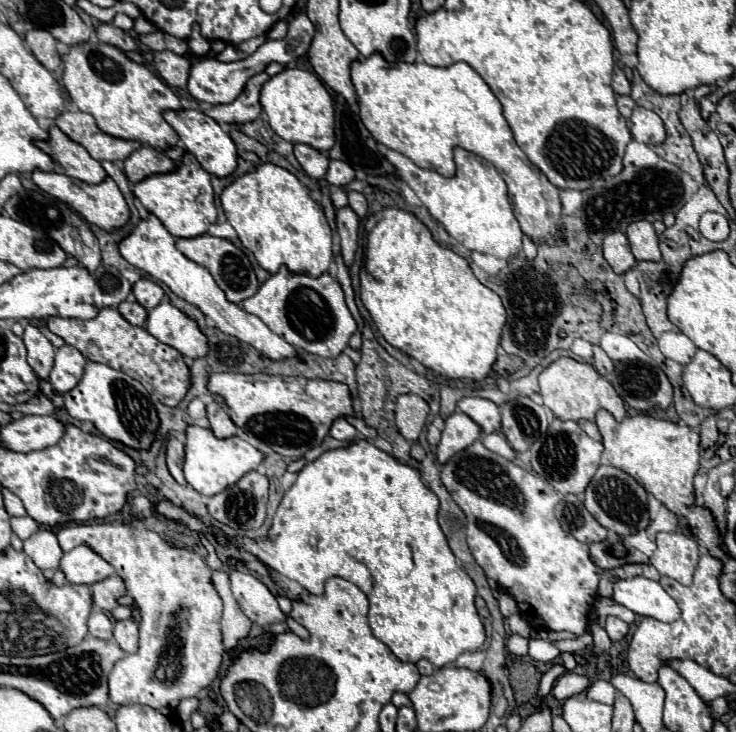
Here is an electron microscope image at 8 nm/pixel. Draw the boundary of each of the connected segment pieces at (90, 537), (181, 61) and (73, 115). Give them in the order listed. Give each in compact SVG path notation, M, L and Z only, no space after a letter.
M102 522L102 524L68 524L68 526L62 526L58 530L58 542L62 546L64 552L72 550L74 546L78 544L88 544L94 552L98 552L106 562L110 562L118 576L124 580L126 584L126 590L128 594L132 596L134 604L138 606L140 610L140 648L136 654L128 654L126 658L122 658L120 662L114 664L110 676L108 676L108 696L112 698L112 702L116 704L146 704L146 706L152 706L152 708L176 708L180 704L180 700L184 698L192 698L192 696L198 696L200 688L208 686L216 676L218 676L218 670L220 670L220 664L222 664L222 652L224 652L224 646L222 646L222 632L220 632L220 618L222 618L222 598L220 594L216 592L214 584L212 584L212 570L208 568L208 564L204 562L204 558L200 554L194 554L190 552L186 546L182 544L176 544L168 538L164 538L162 534L156 534L152 530L146 530L146 528L130 528L130 526L124 526L120 522Z
M170 50L164 52L156 52L154 54L154 68L160 74L160 78L176 88L176 90L184 90L188 84L188 70L190 70L192 62L184 56L172 54Z
M64 112L54 122L74 142L82 144L94 160L124 160L140 148L140 142L124 142L122 138L104 134L86 112Z

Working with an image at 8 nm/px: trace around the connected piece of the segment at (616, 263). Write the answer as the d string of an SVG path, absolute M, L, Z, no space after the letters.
M612 232L604 238L604 258L616 274L624 274L636 264L636 258L628 246L628 238L622 232Z

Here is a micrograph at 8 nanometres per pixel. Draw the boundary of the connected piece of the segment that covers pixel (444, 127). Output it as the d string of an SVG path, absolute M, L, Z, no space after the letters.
M372 54L368 58L358 58L352 62L352 84L356 88L358 96L358 116L368 128L368 132L376 138L376 142L408 156L416 166L436 170L442 176L454 176L454 160L452 152L454 146L462 146L490 164L496 166L496 170L502 174L504 182L508 184L508 196L510 204L514 208L514 214L520 222L520 228L524 234L528 234L534 242L548 240L552 234L552 228L562 218L558 188L548 182L548 178L526 158L526 154L516 146L514 136L508 128L508 122L502 116L502 104L492 94L488 84L466 64L466 62L454 62L448 68L440 66L428 66L424 62L388 62L382 54Z

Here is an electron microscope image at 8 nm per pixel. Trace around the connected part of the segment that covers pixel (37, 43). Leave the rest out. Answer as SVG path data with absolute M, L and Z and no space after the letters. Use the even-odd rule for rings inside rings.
M30 30L26 34L26 44L32 50L32 54L36 56L36 60L46 68L46 70L56 70L62 60L56 52L56 40L52 38L52 34L48 34L48 30Z

